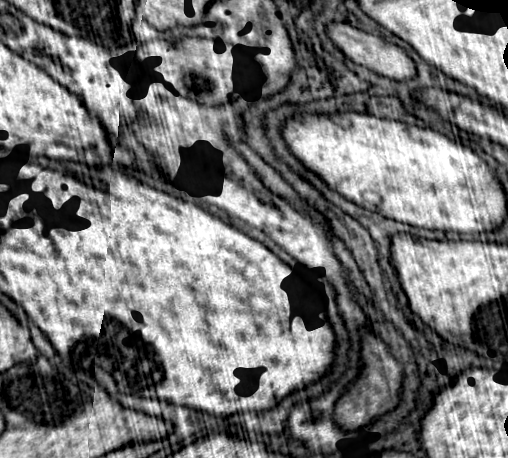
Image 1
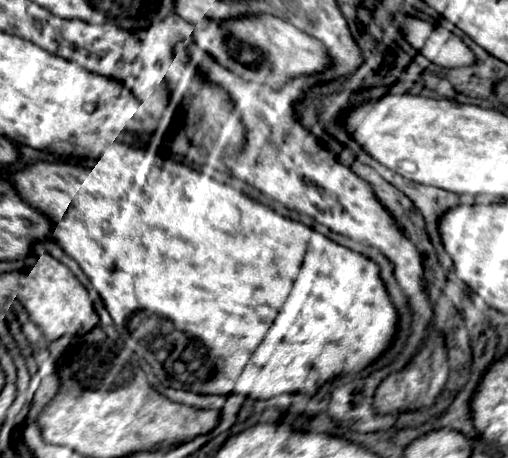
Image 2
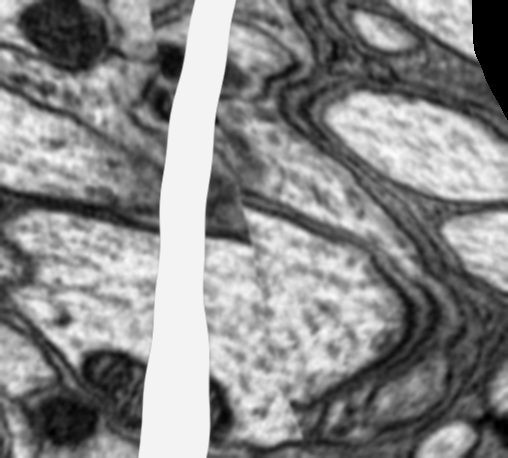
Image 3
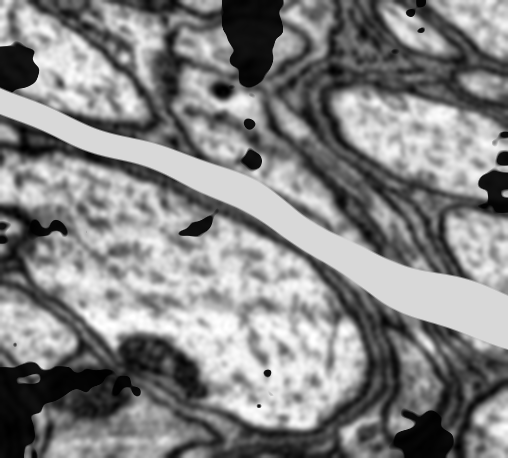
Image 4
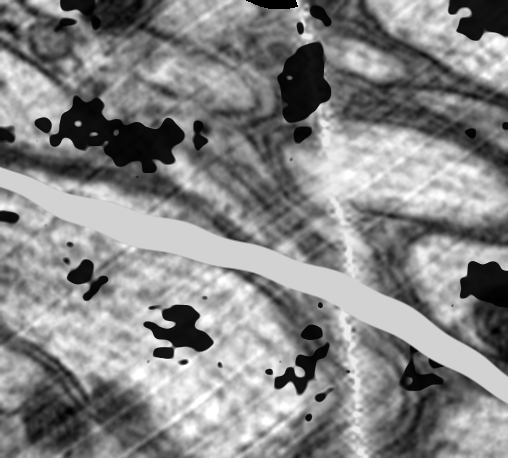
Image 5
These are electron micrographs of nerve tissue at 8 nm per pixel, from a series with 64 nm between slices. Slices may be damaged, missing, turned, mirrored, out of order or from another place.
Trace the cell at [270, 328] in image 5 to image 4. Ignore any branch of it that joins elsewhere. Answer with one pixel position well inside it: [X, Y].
[226, 322]

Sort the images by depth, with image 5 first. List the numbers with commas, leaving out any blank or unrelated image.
5, 4, 1, 2, 3

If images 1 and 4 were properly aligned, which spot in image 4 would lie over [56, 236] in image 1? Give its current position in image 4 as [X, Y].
[106, 234]

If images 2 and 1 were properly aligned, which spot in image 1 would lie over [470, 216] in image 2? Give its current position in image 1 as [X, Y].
[438, 254]

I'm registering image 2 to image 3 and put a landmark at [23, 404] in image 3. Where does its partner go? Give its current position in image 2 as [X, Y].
[60, 348]

